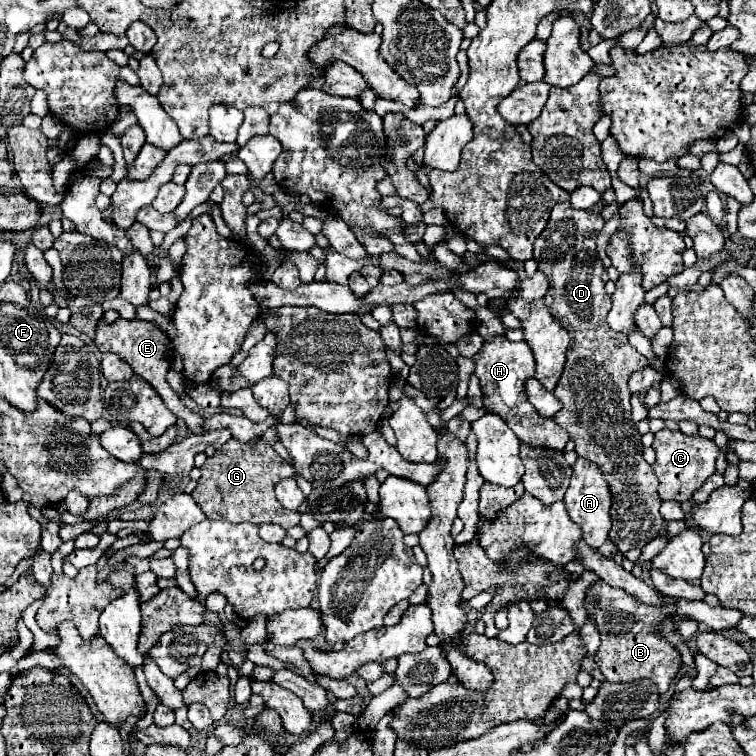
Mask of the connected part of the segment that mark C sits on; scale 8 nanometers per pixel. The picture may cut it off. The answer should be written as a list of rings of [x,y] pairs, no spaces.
[[[663,429],[655,433],[652,444],[657,461],[655,461],[655,475],[659,479],[659,497],[663,501],[675,499],[675,501],[687,501],[695,489],[699,489],[705,479],[715,471],[715,459],[719,455],[719,447],[713,443],[713,439],[703,439],[703,437],[687,437],[681,431],[669,431]]]

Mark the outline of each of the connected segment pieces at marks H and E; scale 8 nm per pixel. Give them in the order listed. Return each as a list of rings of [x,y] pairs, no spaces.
[[[495,335],[485,341],[483,349],[473,359],[475,359],[475,375],[479,377],[483,391],[483,405],[487,407],[487,411],[501,415],[523,443],[531,447],[547,447],[563,451],[565,443],[569,441],[569,433],[563,427],[559,427],[553,419],[537,415],[535,407],[527,401],[527,395],[523,391],[525,379],[535,375],[535,359],[531,347],[525,341],[515,343],[503,335]]]
[[[103,317],[97,321],[95,327],[95,345],[99,351],[113,351],[117,355],[123,355],[123,359],[133,367],[133,373],[143,377],[145,381],[149,381],[153,385],[153,389],[161,395],[163,403],[177,413],[177,417],[181,417],[187,423],[187,429],[191,433],[205,433],[203,429],[203,417],[199,413],[193,413],[183,399],[171,389],[171,385],[167,383],[167,371],[173,365],[173,345],[171,339],[165,331],[161,331],[157,325],[149,323],[149,321],[139,321],[139,319],[123,319],[119,317],[113,323],[107,323]]]

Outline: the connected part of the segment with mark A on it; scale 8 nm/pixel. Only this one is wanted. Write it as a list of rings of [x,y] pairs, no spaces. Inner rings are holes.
[[[583,457],[575,461],[571,483],[565,493],[565,507],[569,517],[583,529],[583,541],[593,549],[599,549],[605,543],[611,527],[611,491],[601,475],[601,469],[593,461]]]

